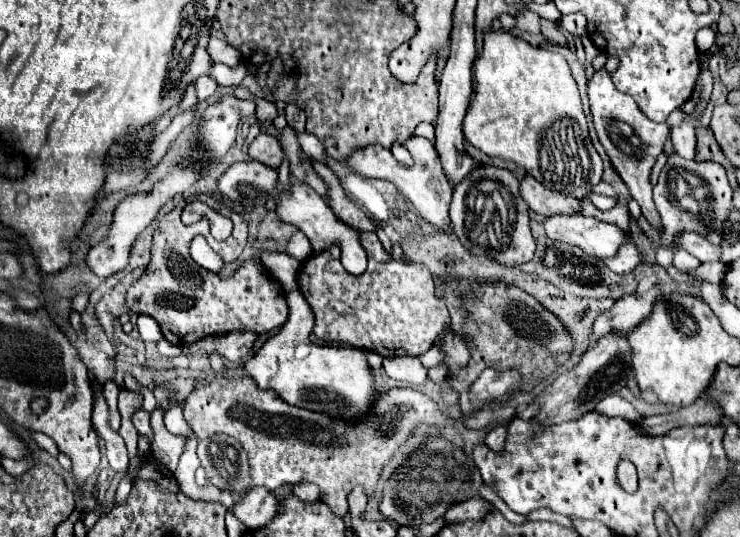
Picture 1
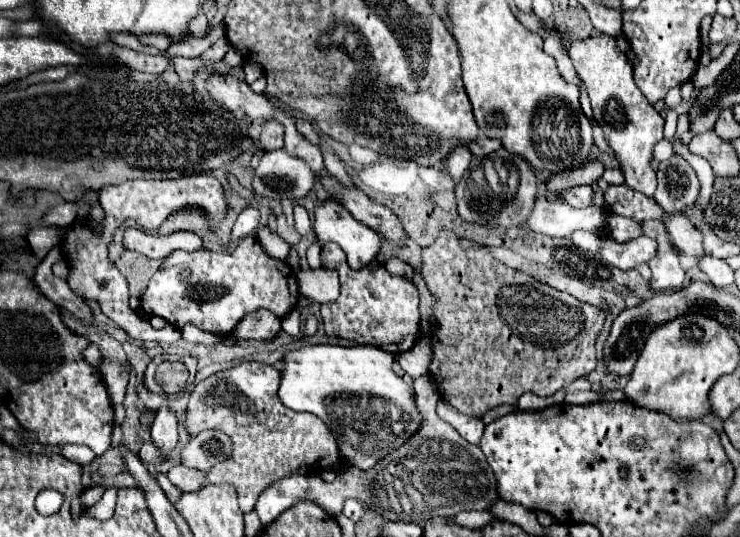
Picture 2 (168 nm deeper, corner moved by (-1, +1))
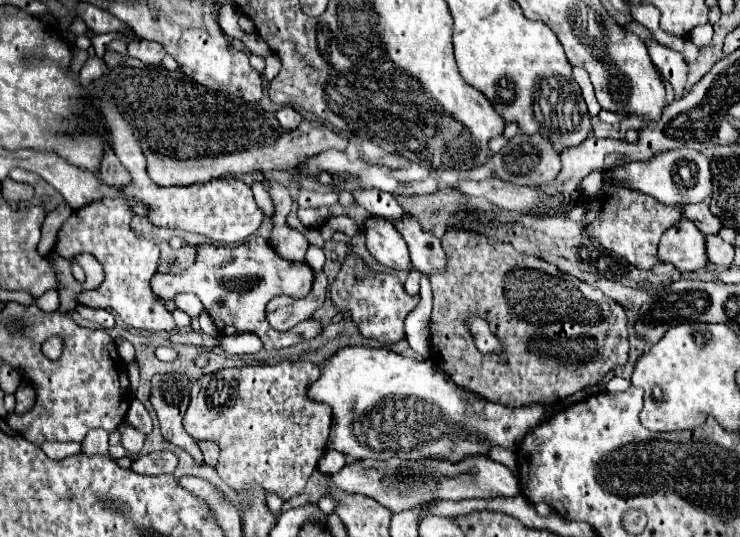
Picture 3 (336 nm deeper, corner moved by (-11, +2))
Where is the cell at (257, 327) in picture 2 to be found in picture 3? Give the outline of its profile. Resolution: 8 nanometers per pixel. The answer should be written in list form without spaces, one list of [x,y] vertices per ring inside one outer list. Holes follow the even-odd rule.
[[[316,272],[312,292],[306,298],[302,298],[302,300],[288,298],[288,296],[272,298],[266,306],[266,318],[268,318],[270,326],[274,330],[286,332],[286,330],[294,328],[296,324],[308,320],[324,304],[326,290],[328,290],[328,282],[326,282],[324,272]]]

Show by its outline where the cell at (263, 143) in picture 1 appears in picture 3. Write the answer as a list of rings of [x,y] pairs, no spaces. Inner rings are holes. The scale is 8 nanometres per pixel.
[[[290,106],[280,108],[280,110],[278,110],[278,114],[276,114],[276,118],[278,118],[278,122],[280,122],[280,126],[282,126],[282,130],[284,130],[284,132],[296,130],[296,128],[298,128],[298,124],[300,124],[300,120],[302,120],[302,116],[300,116],[294,108],[290,108]]]

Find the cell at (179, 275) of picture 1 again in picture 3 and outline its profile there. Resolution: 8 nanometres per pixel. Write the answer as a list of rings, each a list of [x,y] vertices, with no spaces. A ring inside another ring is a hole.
[[[254,236],[238,246],[196,246],[196,262],[182,274],[154,274],[152,292],[164,300],[174,300],[176,294],[192,292],[204,304],[220,334],[252,332],[260,336],[266,350],[274,350],[274,346],[284,346],[280,342],[308,342],[310,338],[320,334],[322,328],[314,320],[306,320],[288,332],[272,330],[264,314],[266,304],[274,296],[284,294],[292,298],[304,298],[312,288],[312,280],[314,272],[306,262],[284,260],[280,254],[276,254],[268,240],[264,240],[262,236]]]

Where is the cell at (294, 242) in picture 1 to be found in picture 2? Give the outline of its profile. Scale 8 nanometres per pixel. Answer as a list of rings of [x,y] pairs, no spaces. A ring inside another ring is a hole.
[[[294,205],[294,221],[296,221],[296,231],[300,235],[306,235],[310,229],[312,229],[312,223],[310,223],[310,215],[304,207],[300,205]]]

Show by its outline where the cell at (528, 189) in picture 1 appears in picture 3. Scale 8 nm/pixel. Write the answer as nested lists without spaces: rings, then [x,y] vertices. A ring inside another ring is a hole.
[[[706,202],[686,204],[686,206],[680,204],[680,214],[682,218],[688,218],[690,222],[694,222],[702,234],[716,234],[722,228],[722,222],[710,214]]]

